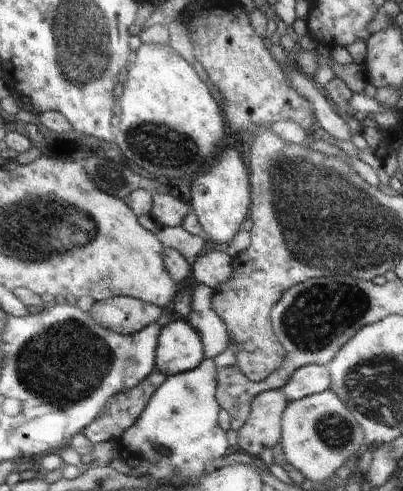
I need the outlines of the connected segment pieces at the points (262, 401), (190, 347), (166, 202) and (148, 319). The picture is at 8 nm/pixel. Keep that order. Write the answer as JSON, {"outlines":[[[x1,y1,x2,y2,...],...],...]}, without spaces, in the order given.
{"outlines":[[[272,389,257,394,251,400,248,422,237,430,236,449,251,454,256,462,260,462,265,467,274,463,273,448,280,444,281,416,288,403,285,394,280,389]],[[181,319,161,328,155,355,155,368,170,376,196,368,205,359,205,350,197,330]],[[162,190,153,196,153,205,149,215,158,227,181,226,184,217,192,212,190,203,180,197,174,197]],[[119,296,98,301,87,311,104,328,121,335,134,335,162,316,159,306,134,297]]]}

